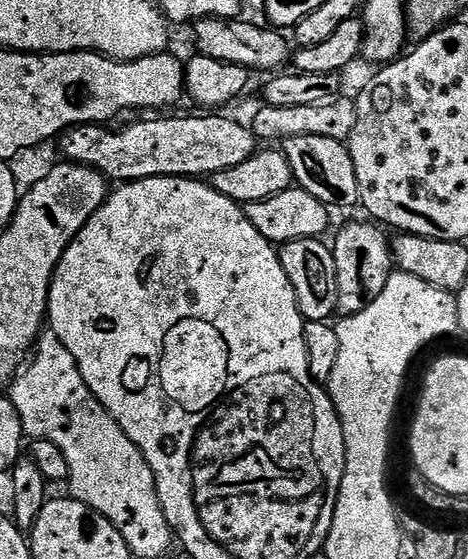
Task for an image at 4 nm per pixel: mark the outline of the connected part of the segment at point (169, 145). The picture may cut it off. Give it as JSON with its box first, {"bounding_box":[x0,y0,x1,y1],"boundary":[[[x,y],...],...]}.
{"bounding_box":[59,115,259,182],"boundary":[[[161,115],[158,121],[137,121],[118,133],[112,133],[109,127],[96,125],[79,125],[64,134],[59,144],[65,152],[64,160],[75,165],[85,165],[103,174],[110,182],[142,181],[148,177],[192,177],[205,179],[227,167],[239,167],[253,153],[258,152],[259,142],[248,124],[240,125],[225,115],[201,115],[205,117],[169,117]]]}

